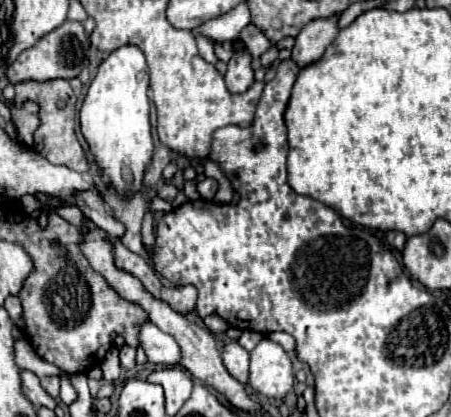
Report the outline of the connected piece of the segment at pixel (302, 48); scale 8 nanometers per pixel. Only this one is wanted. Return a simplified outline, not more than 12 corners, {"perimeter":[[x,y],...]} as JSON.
{"perimeter":[[339,16],[309,22],[295,38],[299,68],[317,62],[337,38]]}

